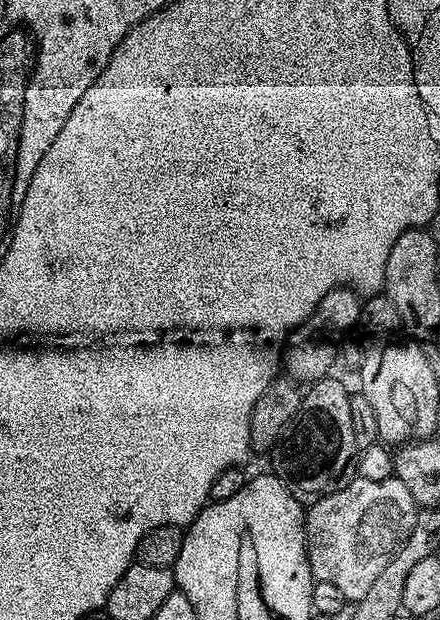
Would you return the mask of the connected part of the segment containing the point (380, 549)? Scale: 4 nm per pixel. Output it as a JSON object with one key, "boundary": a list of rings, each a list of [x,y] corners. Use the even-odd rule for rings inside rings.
{"boundary":[[[358,478],[351,479],[348,479],[336,492],[322,496],[306,509],[307,561],[315,580],[338,586],[341,594],[345,594],[349,602],[358,602],[361,598],[365,598],[366,592],[373,587],[373,582],[380,576],[381,570],[389,566],[389,558],[393,558],[393,554],[413,530],[417,505],[413,494],[409,494],[409,486],[405,486],[405,482],[400,480],[392,478],[371,482]]]}

